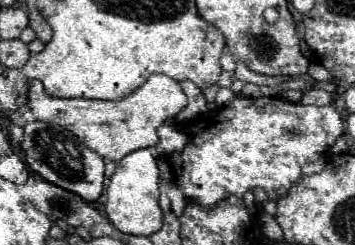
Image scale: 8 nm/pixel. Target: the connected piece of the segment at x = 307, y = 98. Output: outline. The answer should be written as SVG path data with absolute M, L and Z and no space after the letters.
M314 87L314 89L306 91L306 93L302 93L298 103L300 105L330 105L332 97L322 87Z

